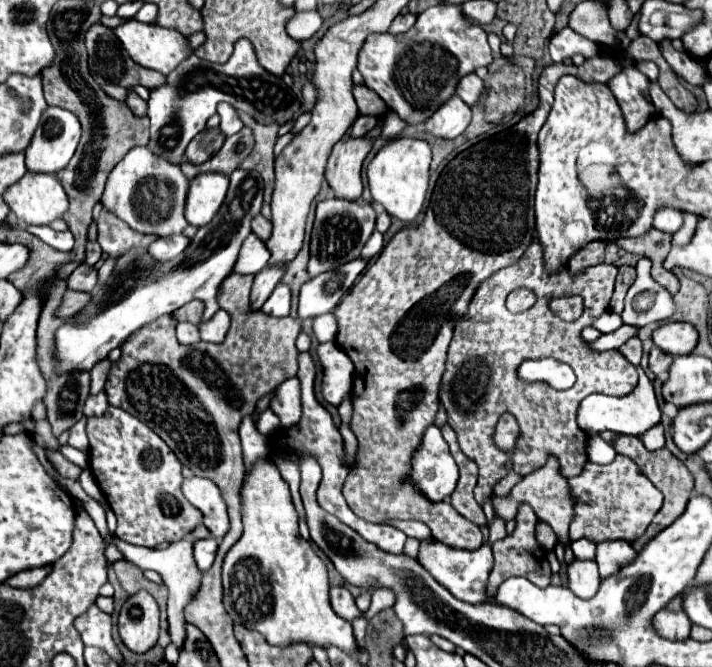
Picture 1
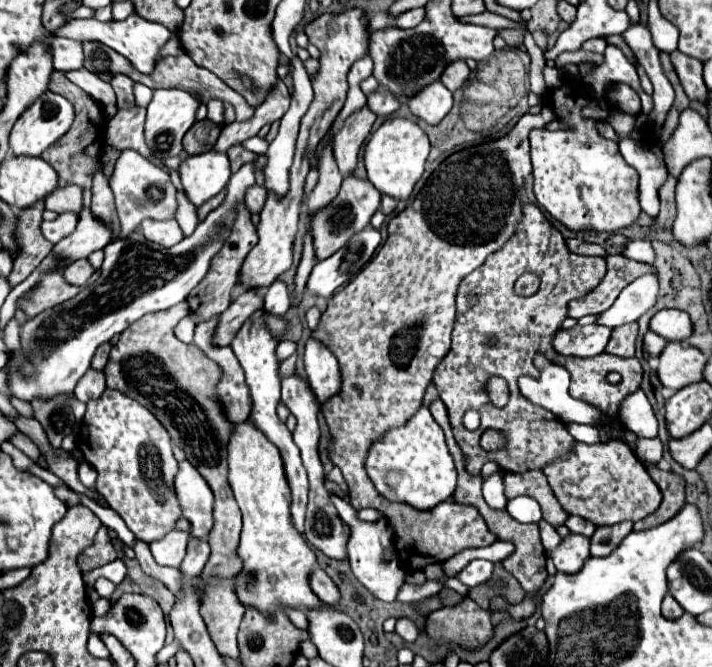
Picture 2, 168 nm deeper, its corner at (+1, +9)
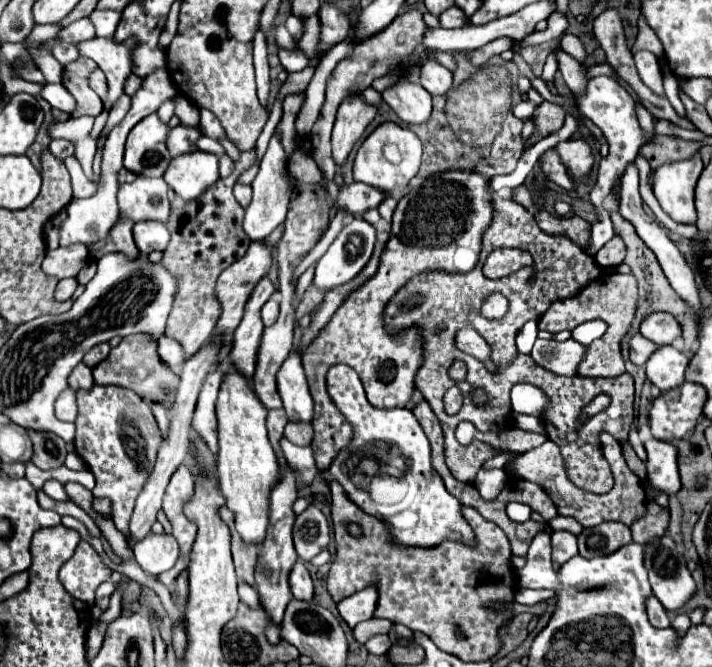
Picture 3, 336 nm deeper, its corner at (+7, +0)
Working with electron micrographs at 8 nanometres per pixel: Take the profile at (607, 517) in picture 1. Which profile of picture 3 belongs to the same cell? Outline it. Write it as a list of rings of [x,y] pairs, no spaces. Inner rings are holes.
[[[601,433],[601,447],[603,447],[603,453],[609,461],[609,467],[611,467],[611,473],[613,473],[613,479],[615,479],[615,485],[609,493],[603,493],[603,495],[595,495],[595,493],[589,493],[589,491],[583,491],[583,489],[577,489],[569,479],[567,479],[567,471],[563,467],[563,457],[557,449],[557,445],[553,445],[553,441],[545,441],[543,445],[527,451],[527,453],[521,453],[513,465],[511,465],[511,473],[519,479],[525,479],[525,481],[533,481],[537,485],[541,485],[551,501],[555,503],[559,515],[569,515],[569,517],[575,517],[583,527],[595,527],[599,523],[605,523],[605,521],[619,521],[619,523],[625,523],[625,525],[631,525],[633,521],[637,521],[637,517],[641,517],[641,513],[645,513],[645,505],[647,505],[647,495],[645,495],[645,489],[643,489],[643,483],[637,481],[637,477],[633,477],[633,473],[629,471],[629,467],[625,465],[625,459],[621,457],[621,447],[619,447],[619,441],[613,439],[611,433]]]

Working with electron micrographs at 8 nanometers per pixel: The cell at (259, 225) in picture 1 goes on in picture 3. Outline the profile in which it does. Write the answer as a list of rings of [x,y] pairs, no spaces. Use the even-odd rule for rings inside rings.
[[[235,183],[235,189],[233,189],[233,193],[235,193],[235,199],[239,201],[239,205],[241,205],[241,207],[249,205],[249,197],[251,197],[251,185]]]

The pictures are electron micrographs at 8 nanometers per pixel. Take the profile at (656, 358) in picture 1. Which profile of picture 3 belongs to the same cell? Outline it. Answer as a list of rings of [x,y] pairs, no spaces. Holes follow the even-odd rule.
[[[635,333],[631,339],[629,339],[629,359],[635,363],[635,365],[645,365],[647,359],[651,357],[651,353],[657,349],[657,345],[649,339],[645,339],[641,333]]]

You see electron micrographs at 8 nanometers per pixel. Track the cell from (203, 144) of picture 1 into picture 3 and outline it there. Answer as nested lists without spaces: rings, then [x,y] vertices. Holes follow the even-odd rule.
[[[185,125],[171,127],[167,133],[167,149],[169,149],[171,157],[197,151],[197,147],[195,147],[197,137],[201,137],[201,133],[195,127],[185,127]]]

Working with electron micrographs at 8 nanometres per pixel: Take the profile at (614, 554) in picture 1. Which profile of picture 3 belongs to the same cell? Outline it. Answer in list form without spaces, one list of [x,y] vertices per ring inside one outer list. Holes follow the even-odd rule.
[[[601,523],[597,527],[587,527],[577,535],[579,555],[585,559],[609,555],[619,547],[631,543],[631,531],[623,523]]]

